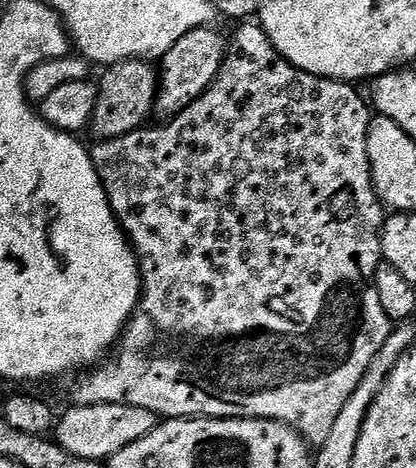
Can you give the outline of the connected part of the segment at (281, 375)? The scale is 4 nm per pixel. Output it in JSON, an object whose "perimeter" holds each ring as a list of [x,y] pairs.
{"perimeter":[[[243,23],[243,24],[240,24],[240,25],[243,25],[243,26],[241,26],[241,27],[240,27],[240,29],[239,29],[239,30],[237,30],[237,31],[236,31],[236,33],[235,33],[235,38],[234,38],[234,37],[233,37],[233,36],[232,36],[232,37],[231,37],[231,38],[230,38],[230,41],[229,41],[229,48],[228,48],[228,50],[227,50],[227,58],[226,58],[226,59],[225,59],[225,60],[223,60],[223,66],[222,66],[222,67],[221,67],[221,71],[220,71],[220,72],[219,72],[219,74],[218,74],[218,75],[217,75],[217,79],[216,79],[216,80],[215,80],[215,82],[213,82],[213,84],[211,84],[211,86],[209,86],[209,88],[208,88],[208,89],[206,89],[206,90],[205,90],[205,92],[203,92],[203,93],[202,93],[202,94],[201,94],[201,95],[200,95],[200,96],[199,96],[199,98],[198,98],[198,99],[197,99],[197,100],[196,100],[196,101],[195,101],[195,102],[193,102],[193,104],[191,104],[191,105],[190,105],[190,106],[189,106],[189,107],[185,107],[185,111],[181,111],[181,112],[180,112],[180,113],[179,113],[179,114],[178,114],[178,115],[176,115],[176,116],[175,116],[175,117],[173,117],[173,118],[171,118],[171,120],[170,120],[170,121],[168,121],[168,122],[166,122],[166,123],[159,123],[159,124],[156,124],[156,126],[157,126],[157,127],[156,127],[156,129],[151,129],[151,128],[152,128],[152,127],[144,127],[144,128],[142,128],[142,129],[138,129],[138,130],[137,130],[137,131],[133,131],[133,132],[132,132],[132,133],[130,133],[130,134],[129,134],[129,135],[125,135],[125,136],[124,136],[124,137],[114,137],[114,138],[113,138],[113,140],[112,140],[112,141],[99,141],[99,142],[98,142],[98,144],[96,144],[96,146],[97,146],[97,147],[96,147],[96,149],[94,149],[94,148],[92,148],[92,149],[91,149],[91,150],[90,150],[90,155],[91,155],[91,162],[93,162],[93,163],[94,163],[94,164],[95,164],[95,169],[96,169],[96,170],[97,170],[97,171],[98,171],[98,172],[99,172],[99,177],[100,177],[100,179],[101,179],[101,180],[102,180],[102,181],[103,181],[103,190],[105,190],[105,191],[106,191],[106,192],[107,192],[107,198],[108,198],[108,199],[109,199],[109,203],[110,203],[110,204],[111,204],[111,210],[113,210],[113,212],[114,212],[114,213],[115,213],[115,217],[116,217],[116,218],[117,218],[117,220],[119,220],[119,225],[120,225],[120,227],[121,227],[121,228],[123,228],[123,232],[124,232],[124,233],[126,233],[126,234],[127,234],[127,239],[128,239],[128,241],[130,241],[130,243],[131,243],[131,248],[132,248],[132,249],[134,249],[134,250],[135,250],[135,256],[136,256],[136,257],[138,257],[138,259],[139,259],[139,275],[140,275],[140,278],[141,278],[141,296],[140,296],[140,298],[139,298],[139,304],[138,304],[138,305],[136,305],[136,306],[135,306],[135,312],[134,312],[134,313],[132,313],[132,315],[131,315],[131,319],[130,319],[130,321],[128,321],[128,322],[127,322],[127,324],[126,324],[126,326],[125,326],[125,328],[124,328],[124,329],[123,329],[123,330],[122,330],[122,333],[121,333],[121,336],[120,336],[120,337],[119,337],[119,338],[118,338],[118,341],[119,341],[119,340],[120,340],[120,341],[119,341],[119,354],[117,354],[117,355],[116,355],[116,357],[111,357],[111,358],[109,358],[109,359],[108,359],[108,361],[107,361],[107,362],[105,362],[105,363],[104,363],[104,365],[99,365],[99,366],[97,366],[97,367],[96,367],[96,369],[91,369],[91,370],[89,370],[89,371],[88,371],[88,373],[83,373],[83,374],[81,374],[81,375],[80,375],[80,377],[79,377],[79,378],[77,378],[77,379],[76,379],[76,381],[75,381],[75,386],[73,386],[73,387],[72,387],[72,389],[71,389],[71,397],[72,397],[72,398],[71,398],[71,399],[70,399],[70,400],[71,400],[71,401],[72,401],[72,402],[74,402],[74,404],[77,404],[77,405],[96,405],[96,404],[97,404],[97,403],[121,403],[121,404],[122,404],[122,405],[132,405],[132,406],[133,406],[133,407],[145,407],[145,411],[153,411],[153,412],[154,412],[154,413],[155,413],[155,415],[156,415],[156,418],[159,418],[159,419],[190,419],[190,418],[192,418],[192,417],[210,417],[210,418],[212,418],[212,419],[238,419],[238,418],[241,418],[241,417],[248,417],[248,418],[249,418],[249,419],[257,419],[257,420],[258,420],[258,421],[280,421],[280,422],[281,422],[281,423],[282,423],[282,424],[283,424],[283,425],[288,425],[288,426],[289,426],[289,427],[290,427],[290,429],[295,429],[295,430],[297,430],[297,432],[298,432],[298,433],[299,433],[299,434],[300,434],[300,435],[302,435],[302,436],[303,436],[303,440],[304,440],[304,441],[306,441],[306,442],[307,442],[307,444],[308,444],[308,446],[311,446],[311,447],[318,447],[318,446],[321,446],[321,445],[323,445],[323,444],[324,444],[324,443],[325,443],[325,439],[327,439],[327,438],[328,438],[328,436],[329,436],[329,435],[330,435],[330,433],[332,433],[332,428],[333,428],[333,423],[335,423],[335,422],[336,422],[336,420],[337,420],[337,415],[339,415],[339,414],[340,414],[340,412],[341,412],[341,409],[342,409],[342,407],[344,407],[344,405],[345,405],[345,403],[347,403],[347,402],[348,402],[348,400],[349,400],[349,397],[350,397],[350,396],[351,396],[351,395],[353,395],[353,391],[356,391],[356,389],[357,389],[357,387],[358,387],[358,384],[359,384],[359,383],[361,383],[361,379],[363,379],[363,378],[365,378],[365,373],[366,373],[366,371],[367,371],[367,370],[368,370],[368,369],[369,369],[369,365],[370,365],[370,363],[372,363],[372,362],[373,362],[373,359],[375,359],[375,358],[376,358],[376,356],[377,356],[377,353],[378,353],[378,352],[379,352],[379,350],[380,350],[380,349],[381,349],[381,347],[385,347],[385,343],[386,343],[386,342],[387,342],[387,340],[388,340],[388,339],[389,339],[389,335],[390,335],[390,334],[391,334],[391,330],[392,330],[392,328],[393,328],[393,321],[392,321],[392,320],[391,320],[391,319],[390,319],[390,318],[389,318],[389,317],[387,317],[387,315],[386,315],[386,313],[385,313],[385,309],[384,309],[384,307],[381,307],[381,298],[380,298],[380,297],[379,297],[379,296],[377,296],[377,287],[376,287],[376,286],[375,286],[375,276],[376,276],[376,275],[377,275],[377,267],[378,267],[378,266],[379,266],[379,264],[380,264],[380,263],[381,263],[381,239],[380,239],[380,238],[379,238],[379,236],[380,236],[380,235],[382,235],[382,234],[383,234],[383,223],[384,223],[384,220],[385,220],[385,209],[384,209],[384,206],[383,206],[383,205],[382,205],[382,204],[381,204],[381,202],[380,202],[380,200],[379,200],[379,197],[378,197],[378,195],[376,195],[376,194],[375,194],[375,185],[374,185],[374,184],[373,184],[373,182],[372,182],[372,181],[371,181],[371,164],[370,164],[370,163],[369,163],[369,151],[368,151],[368,150],[367,150],[367,136],[368,136],[368,135],[369,135],[369,123],[370,123],[370,122],[371,122],[371,119],[372,119],[372,116],[373,116],[373,109],[372,109],[372,106],[371,106],[371,105],[370,105],[370,104],[369,104],[369,101],[368,101],[368,98],[367,98],[367,101],[366,101],[366,99],[365,99],[365,98],[363,98],[363,97],[362,97],[362,95],[361,95],[361,94],[359,94],[359,93],[358,93],[358,91],[357,91],[357,90],[355,90],[355,89],[358,89],[358,88],[356,88],[356,86],[355,86],[355,85],[354,85],[354,84],[351,84],[351,83],[348,83],[348,82],[346,82],[346,81],[334,81],[334,80],[333,80],[333,79],[329,79],[329,78],[328,78],[328,77],[318,77],[318,76],[317,76],[317,75],[309,75],[309,74],[308,74],[308,73],[306,73],[306,72],[305,72],[305,71],[301,71],[301,70],[300,70],[300,69],[298,69],[298,68],[297,68],[297,67],[293,67],[293,63],[289,63],[289,62],[288,62],[288,61],[286,61],[286,59],[285,59],[285,58],[284,58],[284,57],[283,57],[283,56],[282,56],[282,55],[280,55],[280,53],[278,53],[278,52],[277,52],[277,51],[276,51],[276,49],[275,49],[275,48],[274,48],[274,47],[273,47],[273,43],[272,43],[272,42],[271,42],[271,40],[270,40],[270,39],[269,39],[269,35],[265,35],[265,31],[264,31],[264,30],[263,30],[263,27],[262,27],[262,25],[260,25],[260,24],[258,24],[258,23]]]}

